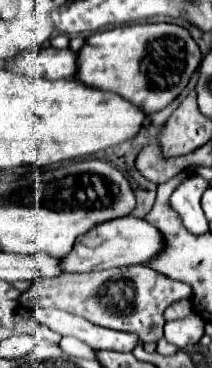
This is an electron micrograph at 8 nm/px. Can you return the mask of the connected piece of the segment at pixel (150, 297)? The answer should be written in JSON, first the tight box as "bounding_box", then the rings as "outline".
{"bounding_box":[18,266,192,342],"outline":[[[124,266],[118,270],[102,270],[102,272],[90,272],[90,274],[60,274],[54,278],[38,278],[34,286],[26,292],[20,294],[18,302],[30,310],[36,308],[58,308],[76,316],[86,318],[92,324],[112,328],[112,330],[126,330],[126,332],[136,332],[142,342],[156,342],[162,338],[162,326],[164,326],[164,316],[162,312],[166,306],[180,298],[190,298],[192,290],[190,286],[184,286],[182,282],[170,280],[162,274],[154,274],[154,270],[146,266]]]}

